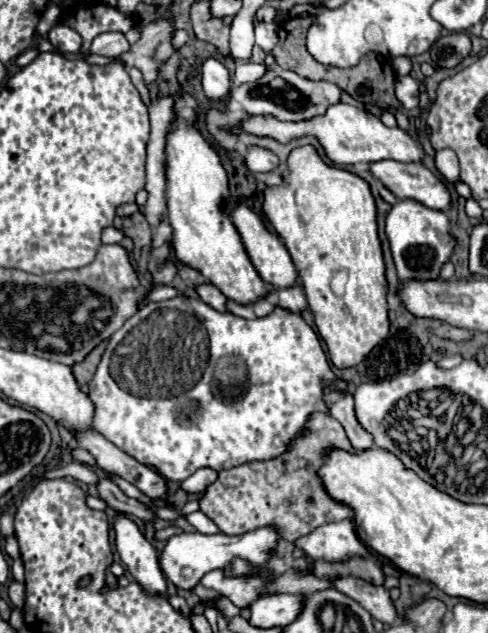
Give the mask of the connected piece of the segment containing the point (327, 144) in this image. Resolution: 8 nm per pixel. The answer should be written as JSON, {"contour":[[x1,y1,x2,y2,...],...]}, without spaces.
{"contour":[[338,103,328,107,326,115,318,115,312,121,300,121,300,123,280,123,274,117,262,117,252,115,242,123,244,131,254,135,268,135,278,139,280,143,288,143,290,139,302,137,302,135,314,135,322,143,326,155,338,163,338,165,354,165,354,163,378,163,384,159,394,159,400,163,416,163,424,159,424,149,420,145,418,132,420,130,421,118,415,122,415,133,411,134,402,131,400,127,386,127,376,115,362,111,358,107]]}

